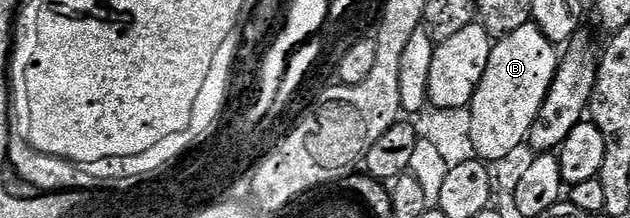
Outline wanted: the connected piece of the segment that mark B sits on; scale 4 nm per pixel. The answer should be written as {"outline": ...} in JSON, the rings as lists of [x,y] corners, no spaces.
{"outline":[[[531,22],[514,30],[514,34],[499,37],[493,43],[490,62],[486,62],[486,74],[482,74],[482,82],[478,82],[478,90],[474,90],[470,105],[470,132],[479,159],[485,162],[504,160],[511,152],[518,151],[520,144],[522,148],[542,110],[542,102],[546,102],[559,65],[557,45],[550,43],[546,34],[542,34],[542,30],[538,30],[538,26]]]}

